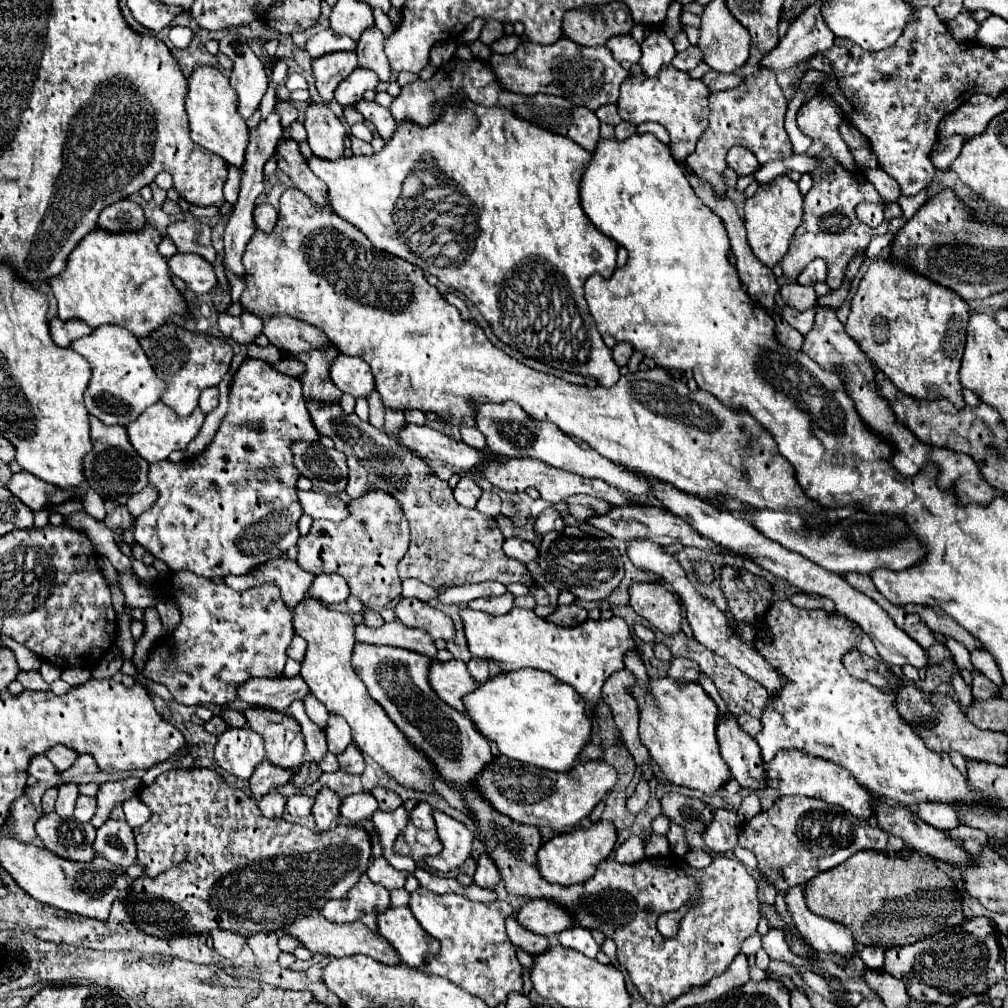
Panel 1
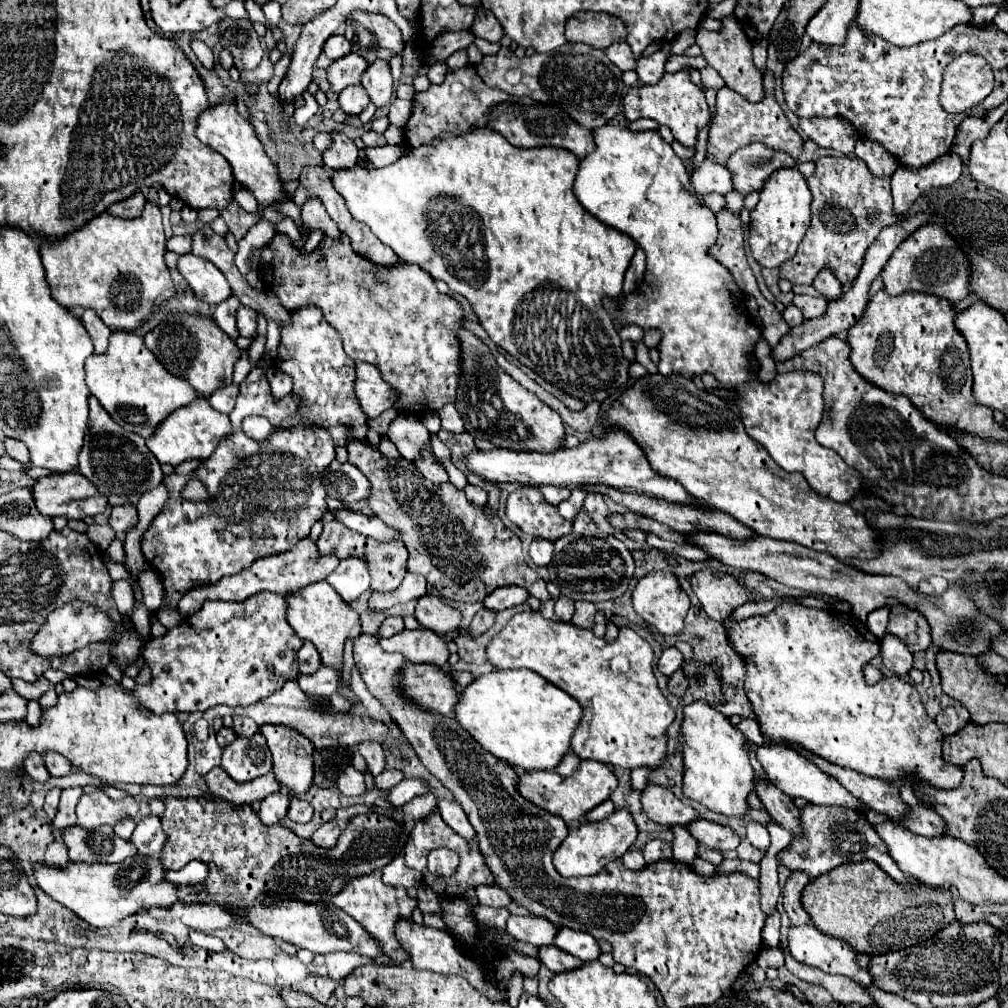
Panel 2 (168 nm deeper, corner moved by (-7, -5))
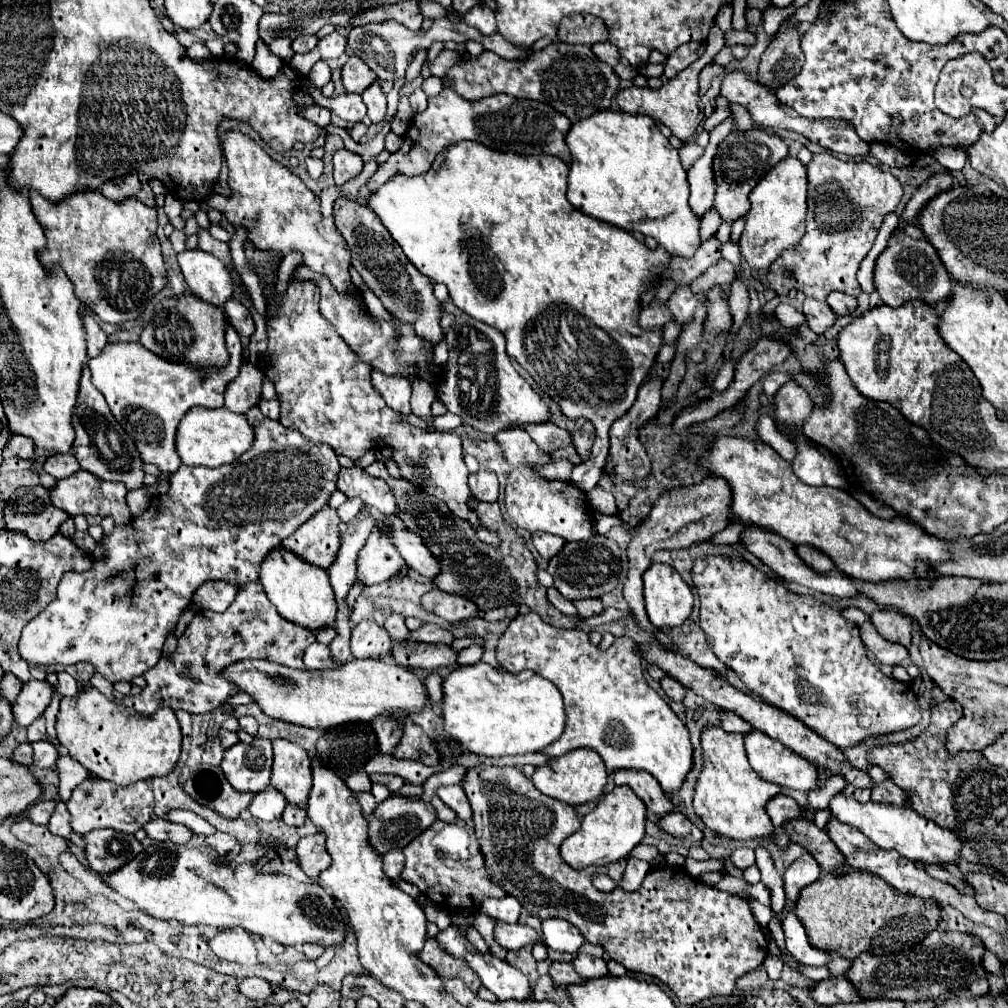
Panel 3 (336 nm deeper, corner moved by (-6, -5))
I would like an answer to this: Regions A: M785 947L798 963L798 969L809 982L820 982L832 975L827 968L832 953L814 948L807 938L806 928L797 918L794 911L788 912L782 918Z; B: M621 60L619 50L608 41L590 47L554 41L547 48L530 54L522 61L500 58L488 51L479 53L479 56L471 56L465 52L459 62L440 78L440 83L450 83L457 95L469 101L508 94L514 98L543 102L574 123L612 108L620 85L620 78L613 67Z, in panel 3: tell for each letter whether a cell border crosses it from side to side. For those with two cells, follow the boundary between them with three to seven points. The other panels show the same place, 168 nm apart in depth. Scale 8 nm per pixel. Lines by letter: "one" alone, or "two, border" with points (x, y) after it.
A: two, border (797, 962), (812, 965), (826, 966)
B: two, border (590, 47), (596, 57), (612, 67)

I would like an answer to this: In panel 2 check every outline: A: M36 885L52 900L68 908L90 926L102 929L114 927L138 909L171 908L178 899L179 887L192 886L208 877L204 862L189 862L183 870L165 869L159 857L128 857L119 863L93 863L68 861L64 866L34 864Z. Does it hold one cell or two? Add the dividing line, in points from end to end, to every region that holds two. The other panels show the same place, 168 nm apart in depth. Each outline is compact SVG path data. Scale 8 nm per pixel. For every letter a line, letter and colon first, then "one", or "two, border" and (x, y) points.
A: two, border (165, 869), (163, 877), (178, 887)

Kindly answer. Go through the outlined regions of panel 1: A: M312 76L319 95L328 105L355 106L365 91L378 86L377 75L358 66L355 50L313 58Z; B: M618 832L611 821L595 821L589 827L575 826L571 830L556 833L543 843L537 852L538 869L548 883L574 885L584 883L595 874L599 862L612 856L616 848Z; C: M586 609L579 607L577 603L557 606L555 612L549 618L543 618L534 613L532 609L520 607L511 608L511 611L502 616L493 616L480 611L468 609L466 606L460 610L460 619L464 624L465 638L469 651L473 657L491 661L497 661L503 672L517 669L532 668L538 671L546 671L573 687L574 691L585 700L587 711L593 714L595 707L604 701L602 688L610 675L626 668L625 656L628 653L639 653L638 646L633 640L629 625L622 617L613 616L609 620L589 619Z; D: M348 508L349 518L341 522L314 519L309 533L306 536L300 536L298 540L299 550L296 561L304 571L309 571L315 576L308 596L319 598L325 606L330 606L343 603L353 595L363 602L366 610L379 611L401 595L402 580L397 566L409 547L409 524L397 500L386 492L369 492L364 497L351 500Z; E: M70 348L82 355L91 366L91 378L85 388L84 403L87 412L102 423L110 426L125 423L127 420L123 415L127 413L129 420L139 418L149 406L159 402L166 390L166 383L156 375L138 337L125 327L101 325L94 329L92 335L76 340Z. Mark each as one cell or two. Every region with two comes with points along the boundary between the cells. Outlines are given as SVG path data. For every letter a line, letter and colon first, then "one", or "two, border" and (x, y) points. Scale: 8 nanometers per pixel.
A: two, border (357, 65), (334, 89), (334, 102)
B: one
C: two, border (547, 618), (565, 626), (581, 624), (588, 618)
D: two, border (315, 576), (321, 572), (337, 572), (346, 580), (350, 594)
E: one

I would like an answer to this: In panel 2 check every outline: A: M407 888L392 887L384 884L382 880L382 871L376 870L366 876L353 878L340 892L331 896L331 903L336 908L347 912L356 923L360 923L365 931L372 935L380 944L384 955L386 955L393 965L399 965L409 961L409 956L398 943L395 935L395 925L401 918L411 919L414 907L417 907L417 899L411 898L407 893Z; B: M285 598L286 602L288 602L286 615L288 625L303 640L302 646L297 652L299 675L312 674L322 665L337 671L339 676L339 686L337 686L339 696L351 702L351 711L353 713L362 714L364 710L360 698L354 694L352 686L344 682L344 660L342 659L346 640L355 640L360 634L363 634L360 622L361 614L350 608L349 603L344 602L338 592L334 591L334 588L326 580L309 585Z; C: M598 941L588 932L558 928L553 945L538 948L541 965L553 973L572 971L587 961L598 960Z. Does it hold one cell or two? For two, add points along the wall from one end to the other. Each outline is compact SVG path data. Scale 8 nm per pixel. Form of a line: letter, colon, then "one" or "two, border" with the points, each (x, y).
A: one
B: two, border (303, 641), (309, 640), (313, 644), (322, 664)
C: two, border (553, 945), (574, 955), (582, 963)

